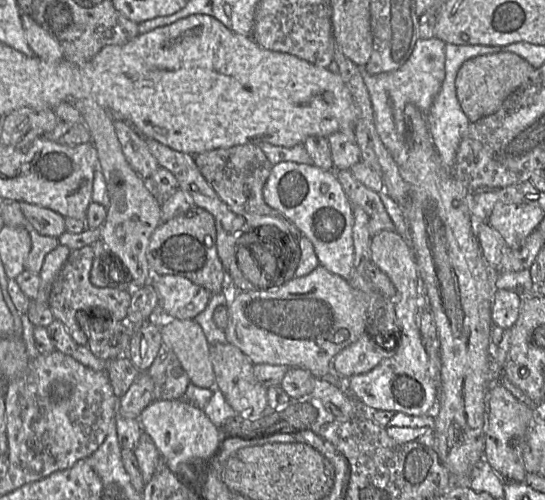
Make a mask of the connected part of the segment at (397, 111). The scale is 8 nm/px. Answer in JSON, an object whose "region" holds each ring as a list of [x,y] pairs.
{"region":[[[436,37],[419,38],[409,59],[396,71],[372,75],[360,67],[374,111],[376,132],[394,160],[399,157],[401,142],[397,128],[403,119],[405,106],[413,104],[425,115],[441,90],[445,79],[445,45],[445,42]]]}

